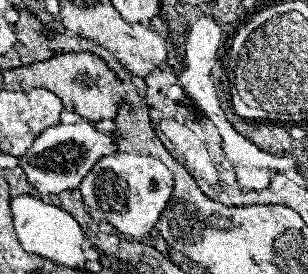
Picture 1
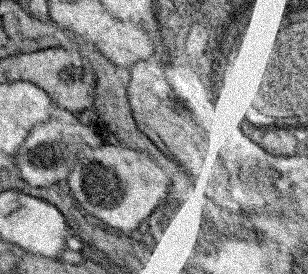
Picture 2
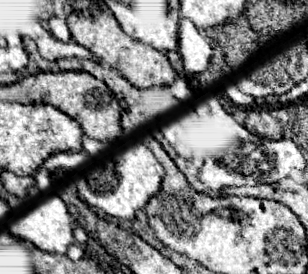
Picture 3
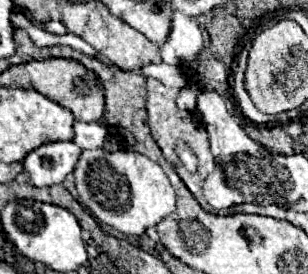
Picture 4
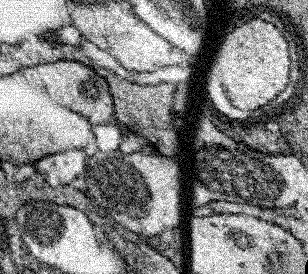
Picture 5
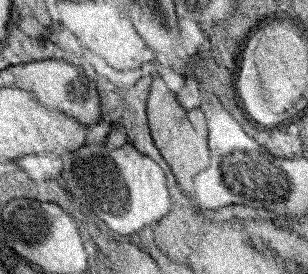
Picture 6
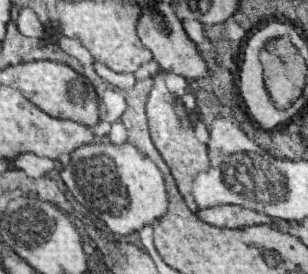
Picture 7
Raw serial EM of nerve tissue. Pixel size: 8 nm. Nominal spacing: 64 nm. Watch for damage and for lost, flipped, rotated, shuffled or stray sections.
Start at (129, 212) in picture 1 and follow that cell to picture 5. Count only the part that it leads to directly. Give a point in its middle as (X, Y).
(148, 194)

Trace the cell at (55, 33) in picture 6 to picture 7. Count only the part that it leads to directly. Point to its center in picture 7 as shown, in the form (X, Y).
(71, 47)

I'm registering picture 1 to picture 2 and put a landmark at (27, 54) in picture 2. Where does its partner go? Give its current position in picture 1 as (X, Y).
(40, 61)

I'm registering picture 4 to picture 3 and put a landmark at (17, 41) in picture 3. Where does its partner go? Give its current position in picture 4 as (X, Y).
(10, 31)

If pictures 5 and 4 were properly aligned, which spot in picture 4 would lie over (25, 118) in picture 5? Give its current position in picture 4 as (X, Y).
(11, 116)

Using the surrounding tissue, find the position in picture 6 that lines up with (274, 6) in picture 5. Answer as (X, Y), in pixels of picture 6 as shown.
(297, 9)

